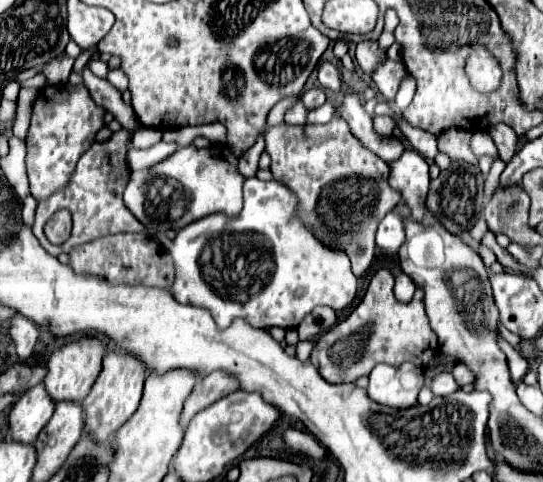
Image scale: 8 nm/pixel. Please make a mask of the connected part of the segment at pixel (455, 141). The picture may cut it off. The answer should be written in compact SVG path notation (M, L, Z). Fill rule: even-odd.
M447 129L439 135L439 151L447 153L451 159L465 159L471 165L478 165L478 160L470 149L471 132L465 129Z

